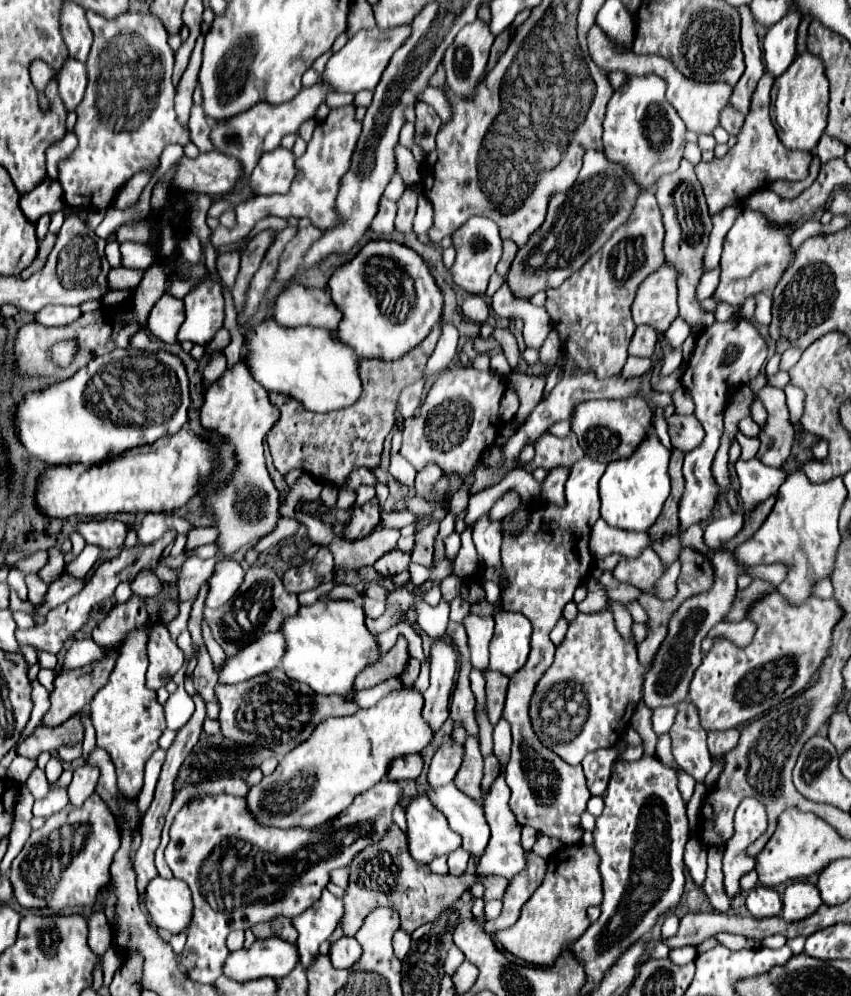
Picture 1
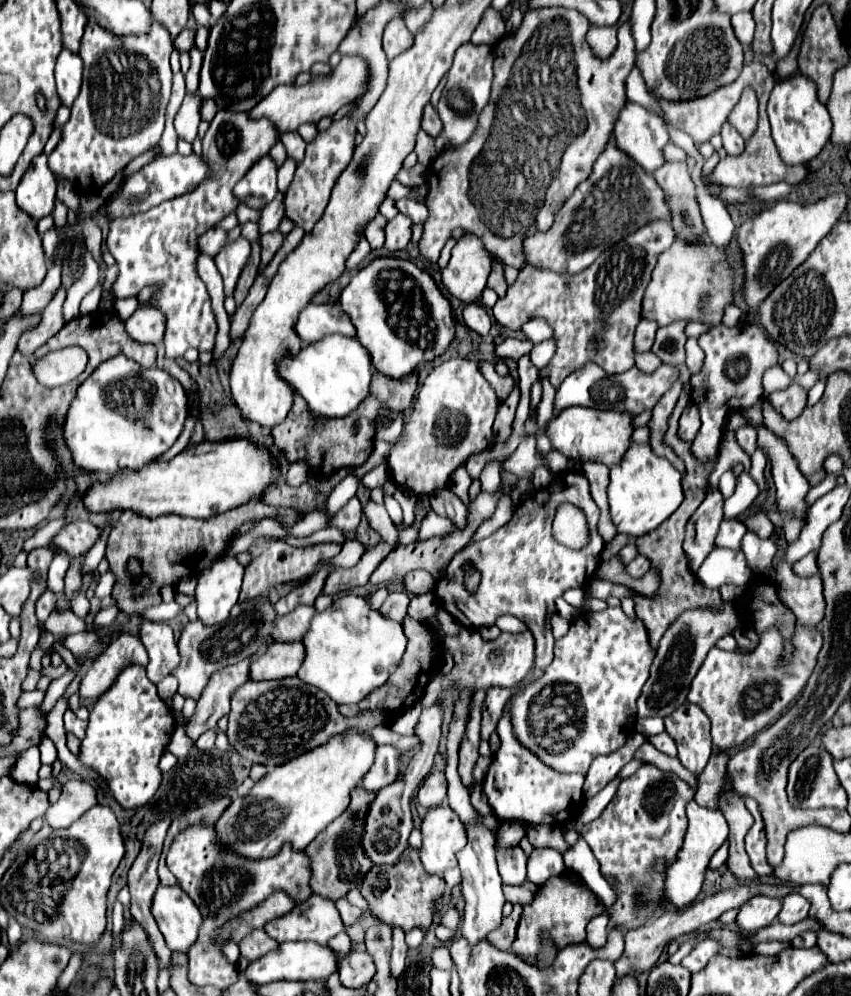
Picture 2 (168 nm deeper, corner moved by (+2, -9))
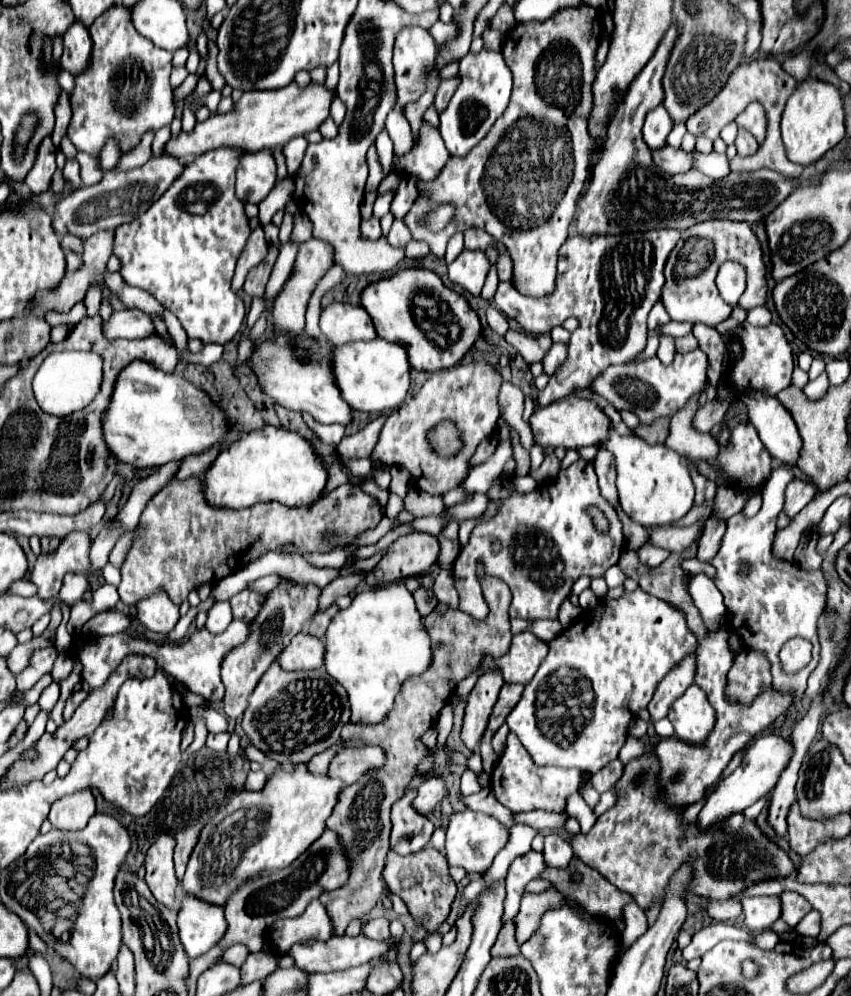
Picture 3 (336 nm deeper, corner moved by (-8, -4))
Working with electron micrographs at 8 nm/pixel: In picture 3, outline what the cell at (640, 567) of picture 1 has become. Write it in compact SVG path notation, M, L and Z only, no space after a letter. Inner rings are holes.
M644 544L640 550L638 550L638 556L640 556L640 562L648 568L656 568L660 562L664 562L664 558L668 558L668 550L662 550L662 548L654 548L650 544Z

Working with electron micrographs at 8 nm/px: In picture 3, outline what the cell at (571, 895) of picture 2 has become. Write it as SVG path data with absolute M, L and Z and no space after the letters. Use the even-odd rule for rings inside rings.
M546 890L540 894L524 894L522 896L522 906L518 916L514 918L516 922L516 940L520 944L528 942L528 938L532 938L532 934L540 928L540 920L548 910L556 910L562 908L568 902L568 906L572 906L576 912L582 910L582 906L574 900L568 900L564 894L560 894L558 890Z

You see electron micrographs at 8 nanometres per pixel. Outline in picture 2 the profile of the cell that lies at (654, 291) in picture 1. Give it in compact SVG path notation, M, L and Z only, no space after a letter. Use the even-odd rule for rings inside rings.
M676 239L674 245L658 257L658 263L652 271L652 281L644 295L642 317L656 321L660 327L666 327L674 321L700 321L714 327L722 323L724 309L732 303L734 303L734 269L728 261L728 247L716 247L708 239L706 243L682 243L682 239Z

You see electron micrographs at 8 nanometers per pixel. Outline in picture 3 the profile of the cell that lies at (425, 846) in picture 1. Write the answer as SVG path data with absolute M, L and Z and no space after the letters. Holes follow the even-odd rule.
M470 808L452 812L448 818L448 828L446 828L446 860L448 866L462 866L466 872L484 872L490 868L494 856L502 850L502 846L508 840L508 828L500 824L496 818L474 812Z

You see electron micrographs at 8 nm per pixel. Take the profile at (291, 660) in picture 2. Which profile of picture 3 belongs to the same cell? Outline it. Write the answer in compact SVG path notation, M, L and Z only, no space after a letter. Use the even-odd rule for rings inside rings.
M300 632L280 652L276 662L284 670L316 670L322 666L322 656L324 656L324 642L316 636Z

